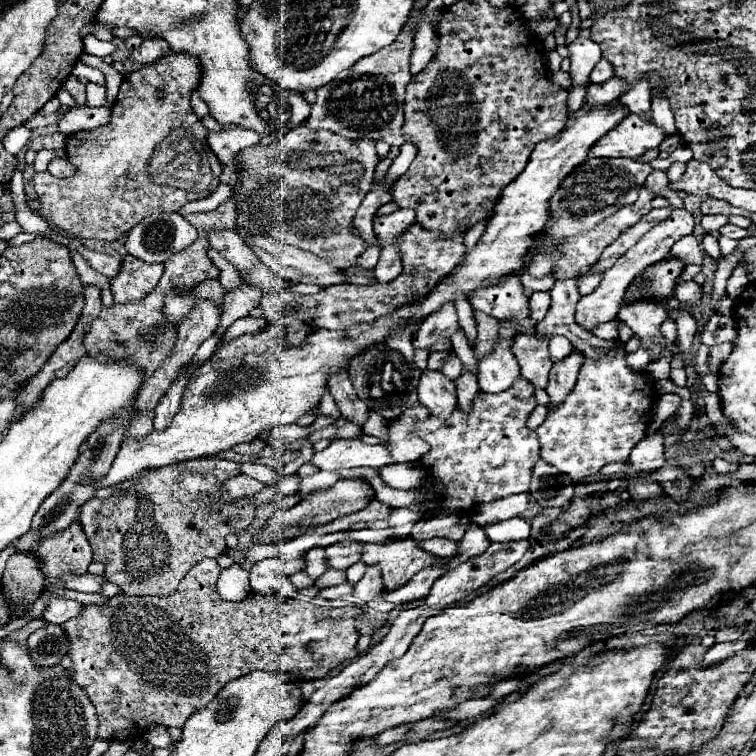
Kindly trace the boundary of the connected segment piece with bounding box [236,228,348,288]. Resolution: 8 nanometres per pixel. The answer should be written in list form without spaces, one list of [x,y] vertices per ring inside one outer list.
[[[236,228],[236,232],[242,236],[242,240],[252,248],[252,252],[268,266],[272,268],[276,274],[286,276],[290,282],[304,282],[304,284],[318,284],[322,288],[326,286],[334,286],[334,284],[344,284],[348,282],[348,278],[344,276],[344,270],[328,264],[326,260],[318,258],[316,254],[300,250],[296,247],[285,244],[278,240],[272,240],[270,236],[248,236],[246,232],[242,232],[240,228]]]

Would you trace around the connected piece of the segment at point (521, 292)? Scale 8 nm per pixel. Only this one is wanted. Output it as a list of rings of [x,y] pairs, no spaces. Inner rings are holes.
[[[520,274],[506,276],[500,284],[478,290],[470,304],[474,310],[486,312],[496,320],[516,320],[516,326],[520,328],[518,334],[536,330],[536,322],[530,318],[528,296],[520,282]]]

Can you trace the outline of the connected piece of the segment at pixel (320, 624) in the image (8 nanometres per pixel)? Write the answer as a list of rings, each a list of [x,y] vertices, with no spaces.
[[[208,558],[202,560],[200,564],[196,564],[180,582],[178,590],[172,596],[114,596],[106,606],[84,606],[84,612],[74,618],[68,620],[62,628],[68,636],[70,642],[70,660],[74,664],[74,682],[80,684],[86,694],[90,696],[92,704],[96,706],[98,712],[98,738],[104,740],[130,740],[130,738],[140,738],[138,734],[142,734],[146,730],[146,726],[150,724],[160,724],[160,726],[176,726],[182,728],[184,720],[202,710],[228,682],[246,676],[252,670],[266,670],[266,672],[278,672],[280,676],[290,676],[292,682],[308,682],[308,680],[318,680],[324,678],[330,670],[334,670],[338,664],[356,658],[356,642],[358,642],[358,632],[354,630],[354,622],[358,618],[356,608],[326,608],[326,606],[317,606],[312,604],[310,600],[296,600],[296,598],[286,598],[282,594],[272,594],[272,596],[262,596],[262,594],[248,594],[244,600],[240,602],[226,602],[224,598],[220,598],[218,590],[216,590],[216,580],[220,576],[222,568],[218,566],[216,560]]]

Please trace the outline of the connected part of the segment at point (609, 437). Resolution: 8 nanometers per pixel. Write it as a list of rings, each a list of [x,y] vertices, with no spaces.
[[[622,344],[600,360],[586,358],[580,368],[576,388],[568,394],[564,404],[550,406],[548,418],[536,430],[542,446],[542,460],[568,474],[576,484],[582,478],[598,474],[602,466],[628,458],[636,442],[644,438],[656,398],[658,390],[648,382],[648,378],[642,378],[626,366]]]

